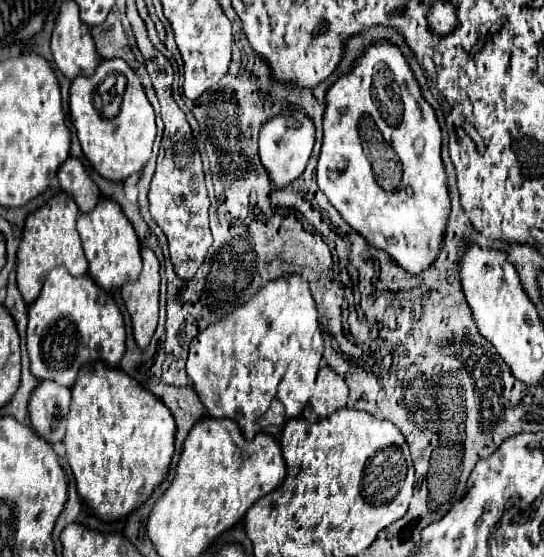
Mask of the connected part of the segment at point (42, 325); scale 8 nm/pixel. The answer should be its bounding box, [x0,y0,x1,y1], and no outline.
[26,267,124,387]

